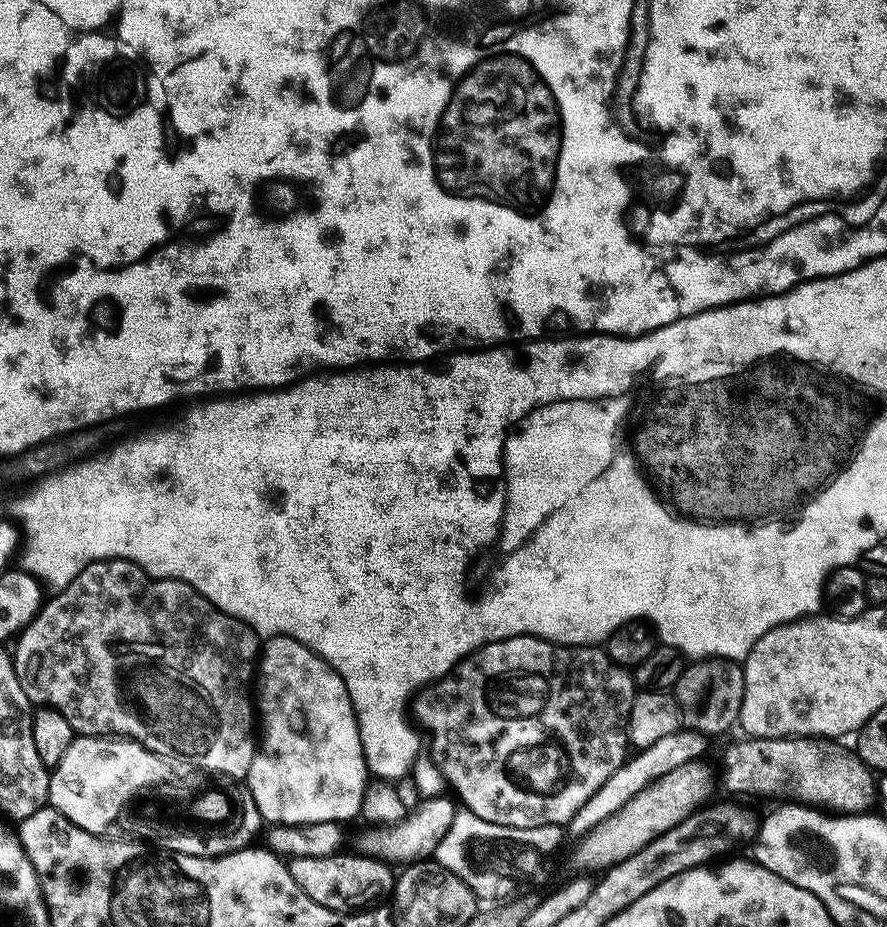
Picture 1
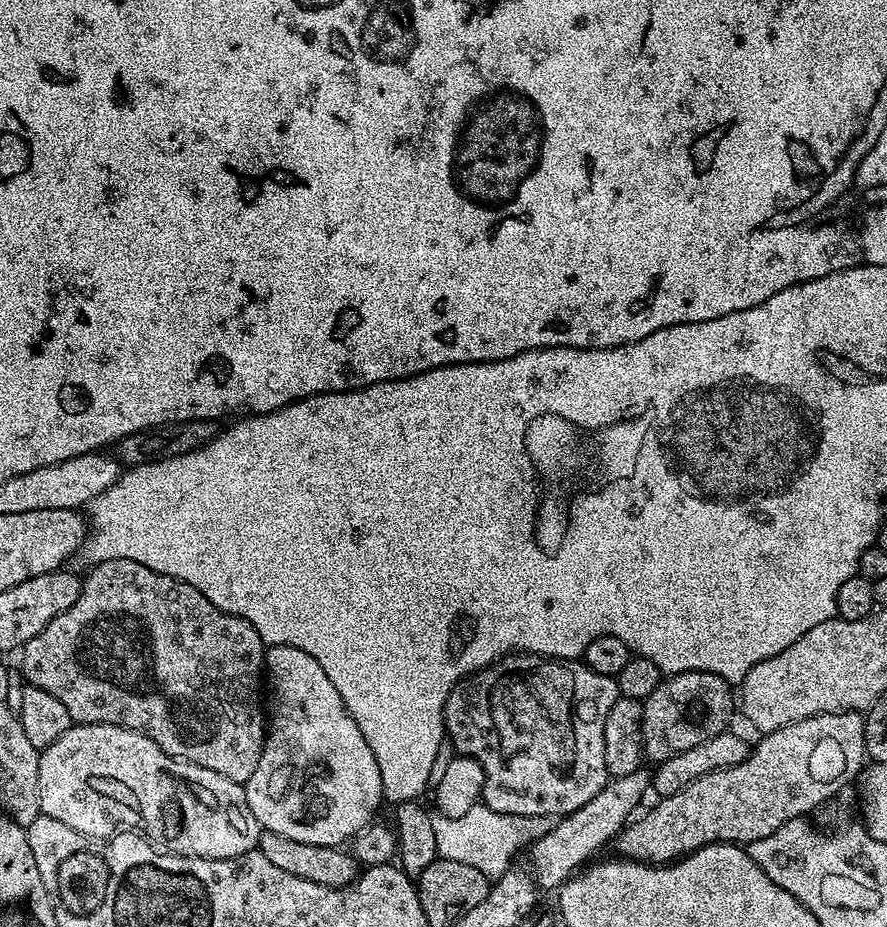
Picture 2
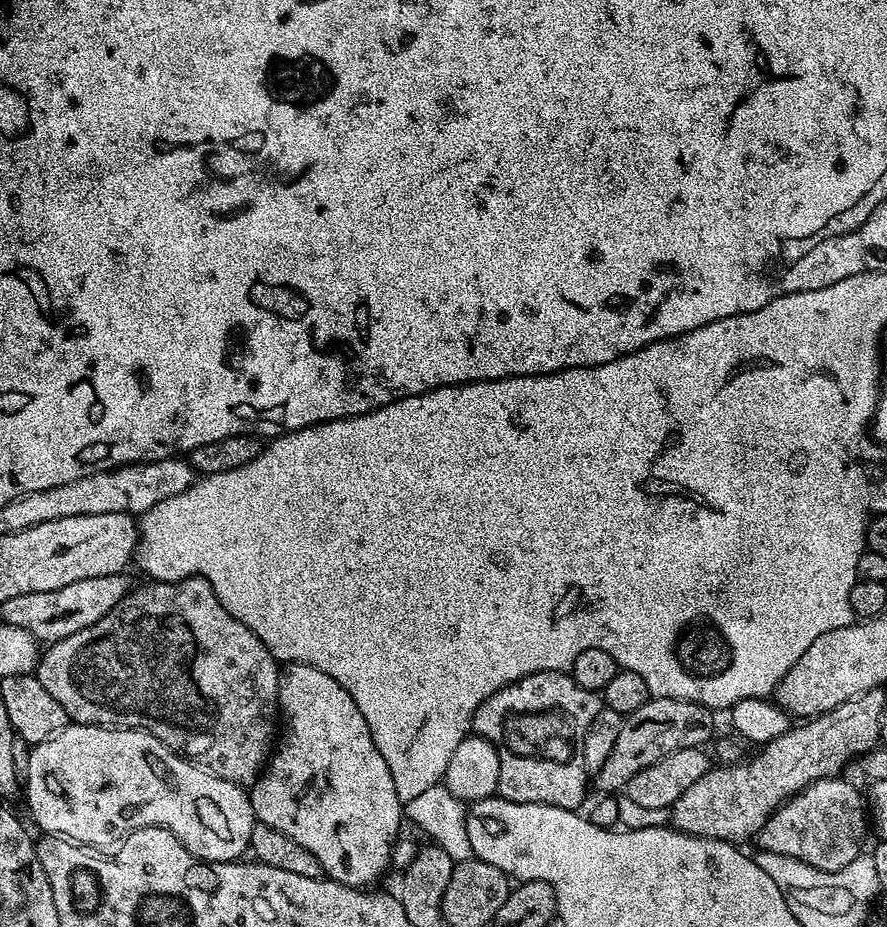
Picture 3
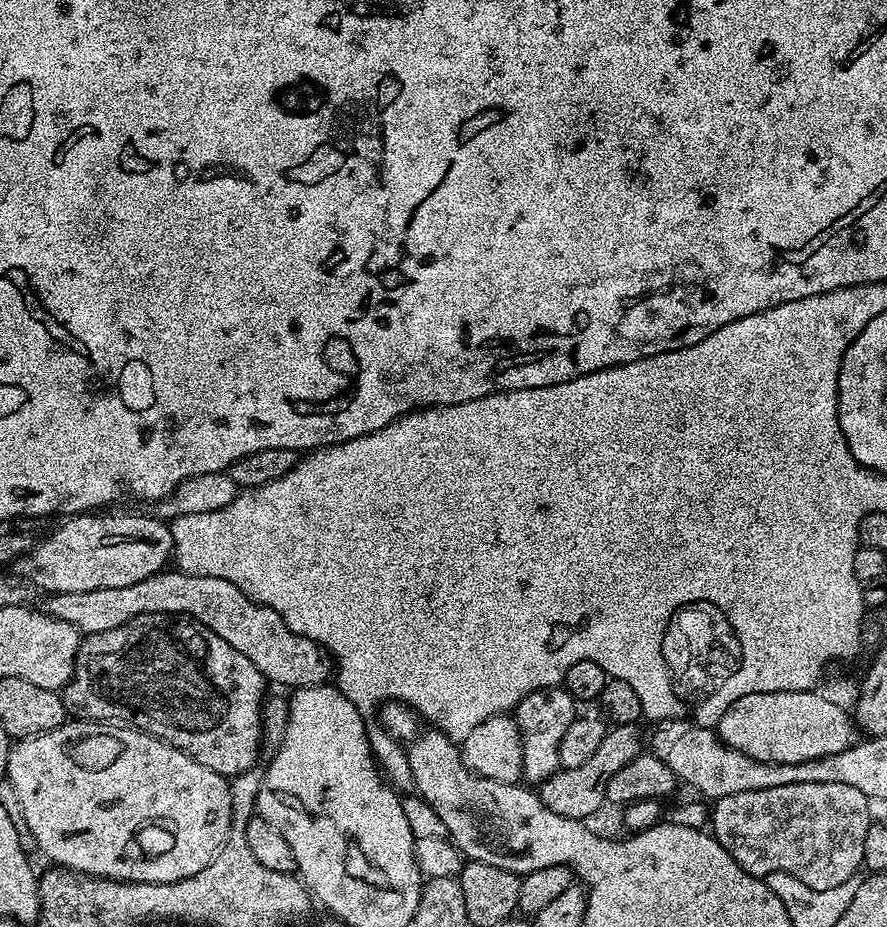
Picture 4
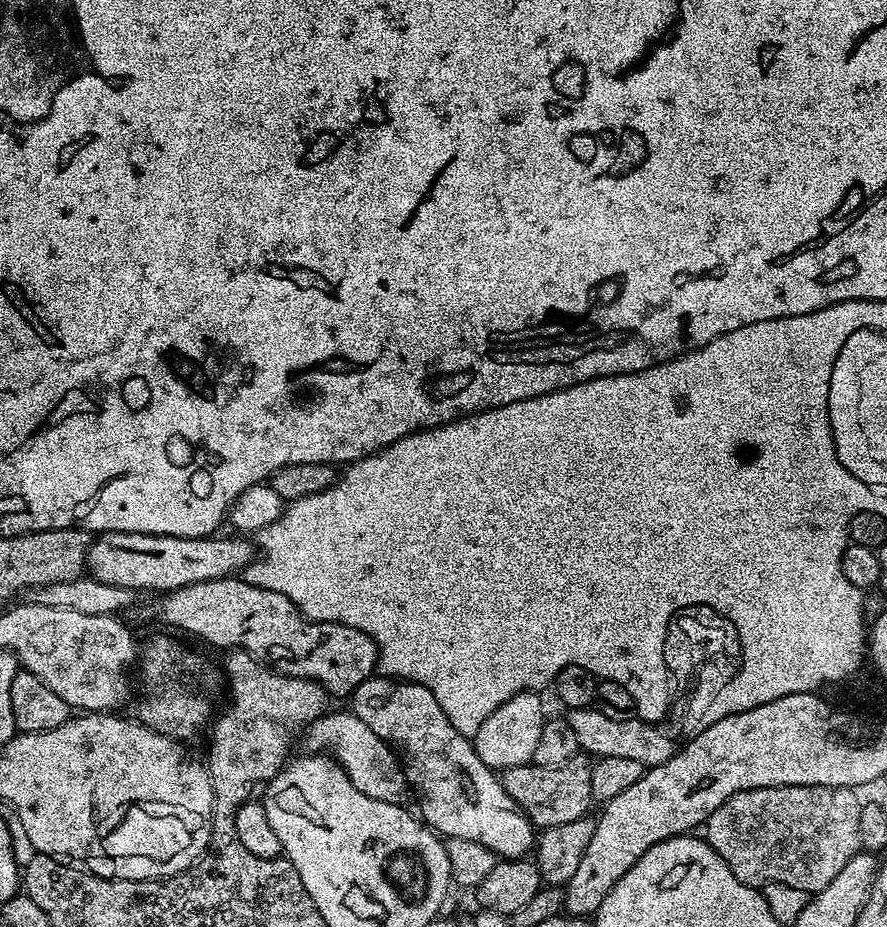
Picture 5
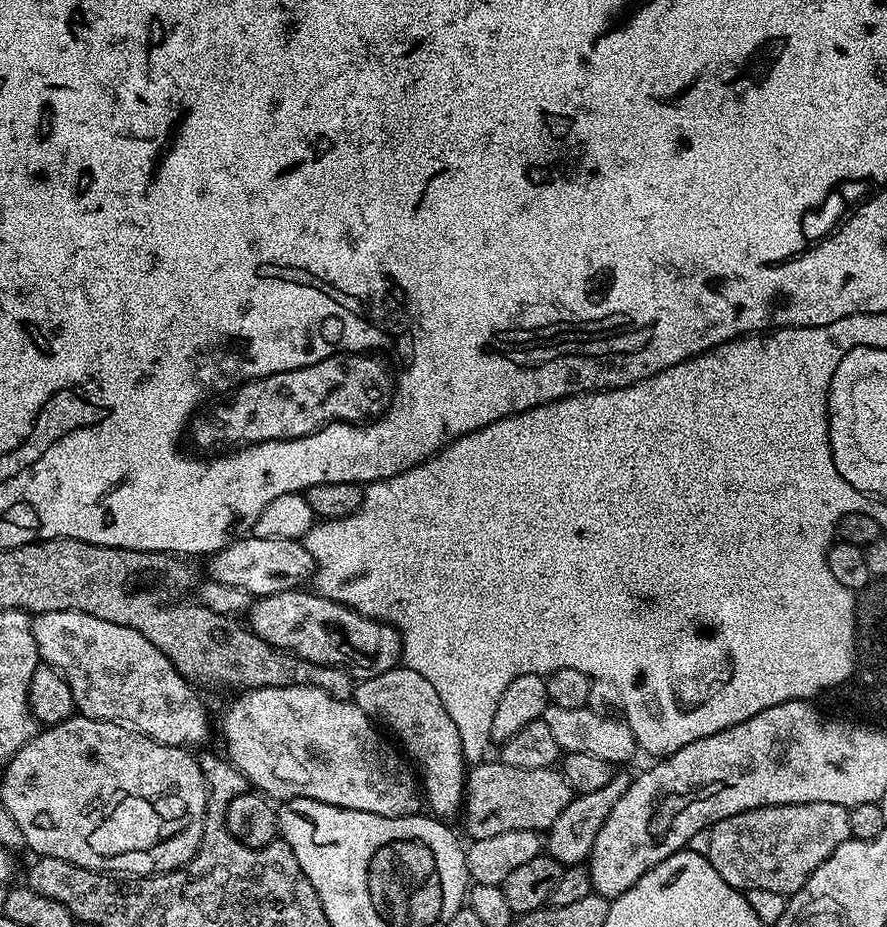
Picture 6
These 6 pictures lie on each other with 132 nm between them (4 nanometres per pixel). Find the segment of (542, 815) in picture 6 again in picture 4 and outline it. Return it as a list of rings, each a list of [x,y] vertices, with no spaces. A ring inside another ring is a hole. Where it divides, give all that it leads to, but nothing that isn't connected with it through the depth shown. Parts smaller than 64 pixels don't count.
[[[617,724],[609,727],[598,745],[598,750],[594,750],[594,754],[588,761],[582,762],[582,766],[555,772],[539,785],[538,795],[543,804],[554,810],[554,814],[562,814],[562,818],[581,822],[587,821],[587,816],[594,815],[600,807],[605,807],[608,798],[606,786],[610,786],[610,778],[614,778],[614,774],[618,774],[618,770],[622,770],[626,762],[641,755],[640,736],[636,730],[636,724]]]

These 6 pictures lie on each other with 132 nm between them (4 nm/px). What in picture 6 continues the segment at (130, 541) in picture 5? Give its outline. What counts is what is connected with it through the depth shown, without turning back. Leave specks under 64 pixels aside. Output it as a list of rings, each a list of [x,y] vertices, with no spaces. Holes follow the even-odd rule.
[[[245,534],[222,550],[212,553],[207,564],[207,575],[211,579],[226,582],[226,586],[238,586],[249,592],[253,598],[299,589],[303,585],[300,583],[307,576],[309,579],[314,572],[312,555],[301,541],[258,538],[251,534]]]

